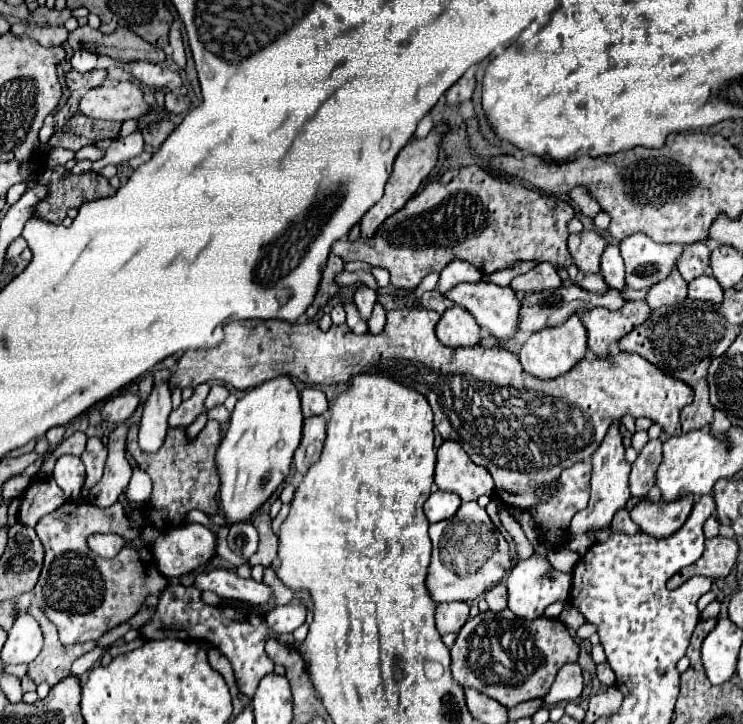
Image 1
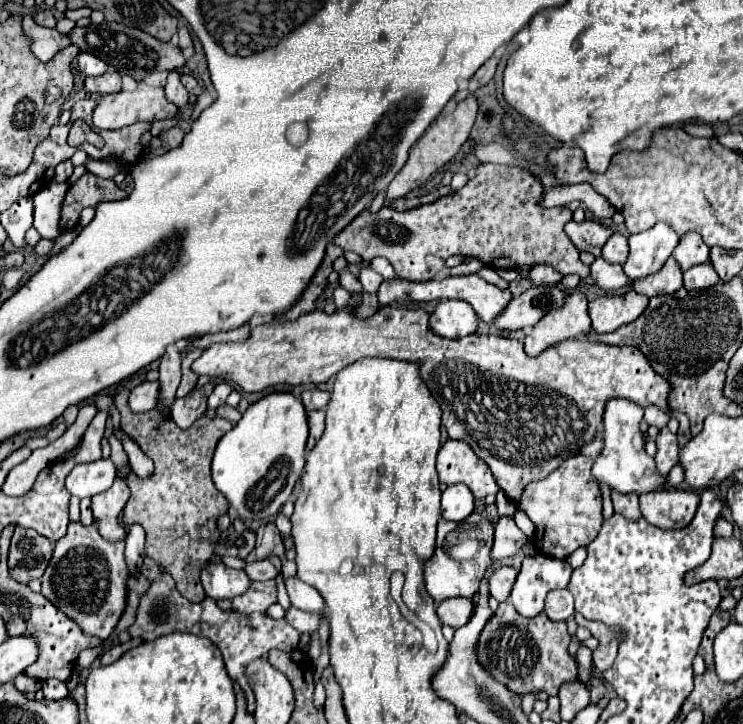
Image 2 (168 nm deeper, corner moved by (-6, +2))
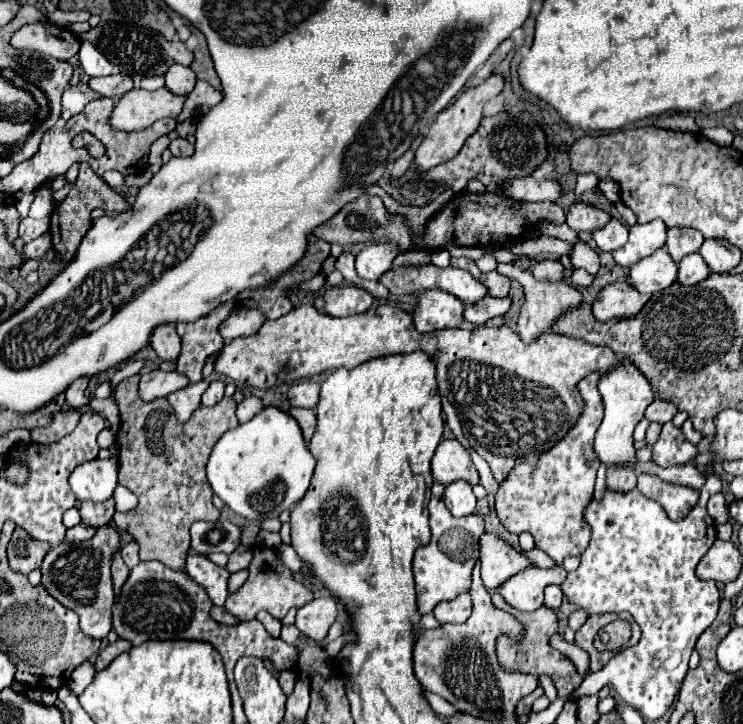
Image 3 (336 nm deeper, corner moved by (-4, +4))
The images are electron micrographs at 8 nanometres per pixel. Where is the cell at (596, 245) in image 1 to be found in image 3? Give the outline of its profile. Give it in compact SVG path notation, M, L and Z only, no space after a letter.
M578 201L572 203L568 213L566 213L566 223L574 229L574 231L590 231L590 229L598 229L600 225L606 225L606 221L610 221L610 215L590 203Z

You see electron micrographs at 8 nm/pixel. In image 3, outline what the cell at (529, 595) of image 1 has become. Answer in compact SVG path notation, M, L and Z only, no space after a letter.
M564 567L554 569L524 569L512 575L498 587L498 593L506 599L508 605L520 611L534 611L544 603L544 587L546 585L562 585L566 577Z

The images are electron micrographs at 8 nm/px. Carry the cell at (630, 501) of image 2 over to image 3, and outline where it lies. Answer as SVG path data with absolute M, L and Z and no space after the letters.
M610 467L606 481L608 489L628 491L636 487L636 471L632 467Z

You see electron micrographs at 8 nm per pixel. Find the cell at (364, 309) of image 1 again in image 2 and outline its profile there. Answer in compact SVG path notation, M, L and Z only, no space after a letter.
M364 267L364 269L360 271L358 279L360 279L360 283L362 283L362 287L364 287L366 293L376 293L378 287L380 287L380 283L384 281L382 275L378 275L376 271L372 271L370 267Z

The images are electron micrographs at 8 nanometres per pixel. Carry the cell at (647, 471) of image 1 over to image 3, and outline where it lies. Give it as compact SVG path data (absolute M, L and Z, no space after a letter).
M668 421L662 431L658 441L652 447L652 461L658 467L672 467L672 465L684 465L690 459L698 455L698 449L686 441L684 433L680 427L674 427L672 421Z

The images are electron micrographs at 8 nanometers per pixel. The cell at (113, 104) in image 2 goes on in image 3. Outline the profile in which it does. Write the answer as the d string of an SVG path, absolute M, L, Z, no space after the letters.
M166 87L158 91L132 89L112 111L112 127L120 131L142 131L164 117L178 117L186 97L170 93Z

